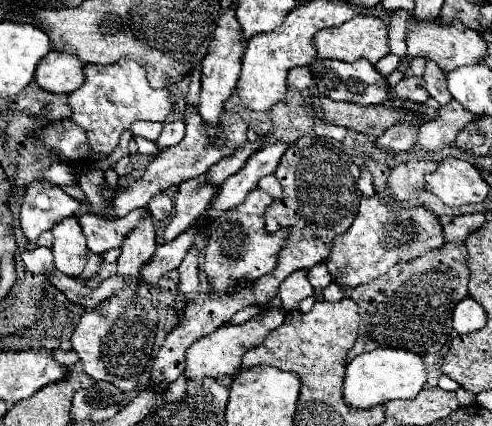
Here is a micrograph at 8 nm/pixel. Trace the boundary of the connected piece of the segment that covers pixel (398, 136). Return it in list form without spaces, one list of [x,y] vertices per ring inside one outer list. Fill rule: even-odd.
[[[402,122],[402,124],[396,124],[392,128],[388,128],[386,134],[378,136],[374,140],[374,146],[382,152],[404,152],[404,150],[410,150],[412,148],[412,140],[416,140],[416,130],[418,130],[418,124],[408,124],[408,122]]]

